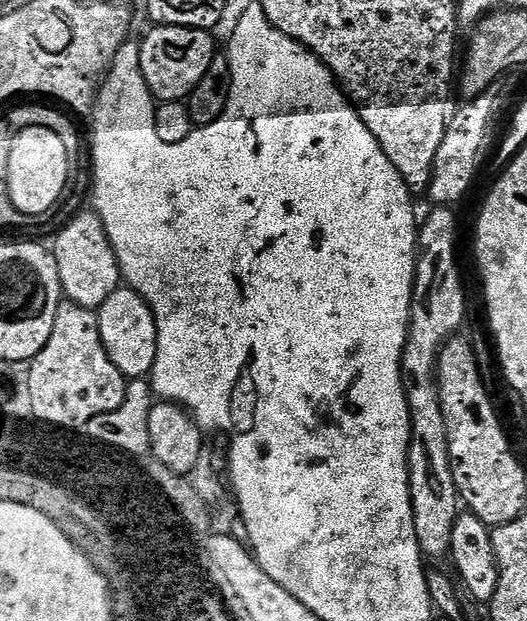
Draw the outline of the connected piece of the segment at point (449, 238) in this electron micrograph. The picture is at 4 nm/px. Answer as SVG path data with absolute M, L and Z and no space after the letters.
M434 206L429 216L424 216L419 227L417 272L413 278L413 304L409 314L409 336L401 358L401 376L409 406L409 492L415 521L415 537L426 560L446 558L451 545L451 529L459 514L459 496L451 469L451 457L447 445L447 425L443 421L443 405L439 401L437 362L448 339L454 338L465 323L465 287L461 284L462 268L459 266L459 238L457 219L448 206Z

